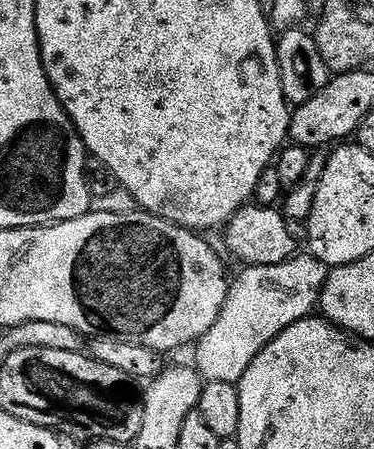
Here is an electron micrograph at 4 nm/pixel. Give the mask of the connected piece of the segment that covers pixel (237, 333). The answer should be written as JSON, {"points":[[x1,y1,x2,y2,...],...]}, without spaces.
{"points":[[300,251,293,256,276,264,260,264,258,262,245,266,238,277,231,280,228,295,225,297,224,307,217,316,215,323,206,334,196,343,195,368,199,374,209,382,230,382,239,384,254,357,280,331,286,329,292,322,309,316,311,309,319,304,323,287,326,285,329,266,323,259,314,256,308,251]]}

